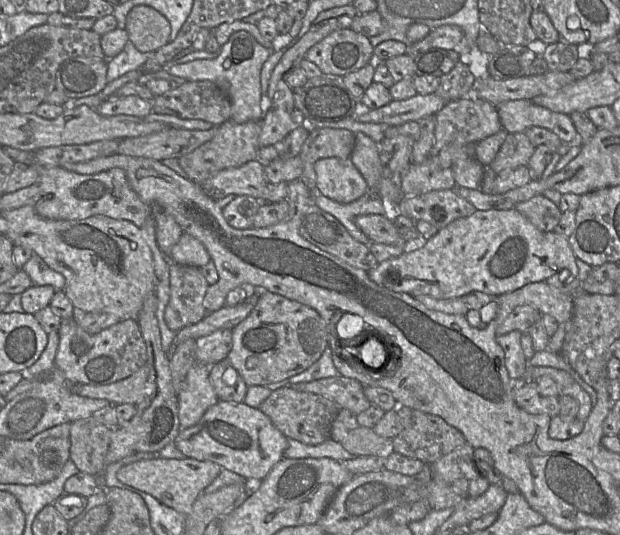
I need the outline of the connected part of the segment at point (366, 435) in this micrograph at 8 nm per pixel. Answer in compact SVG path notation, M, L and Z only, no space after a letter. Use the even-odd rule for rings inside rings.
M358 425L349 430L340 444L354 456L378 456L385 459L393 453L391 440L377 435L370 428Z

